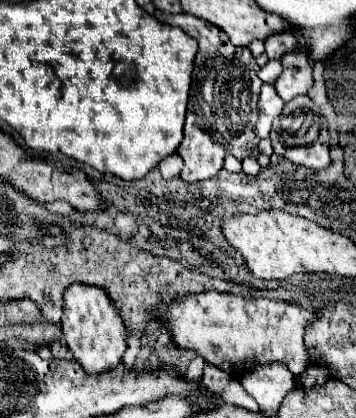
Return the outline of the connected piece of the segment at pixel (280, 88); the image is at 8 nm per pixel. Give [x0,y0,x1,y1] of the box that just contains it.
[275,51,313,101]

